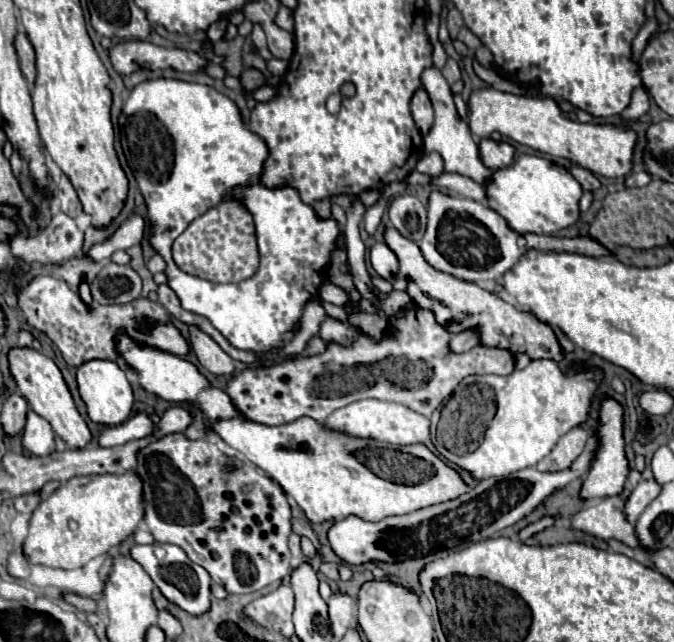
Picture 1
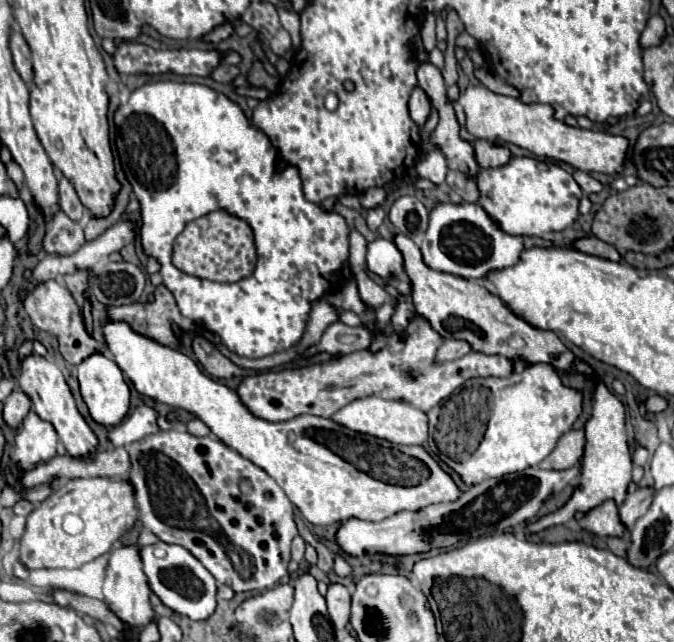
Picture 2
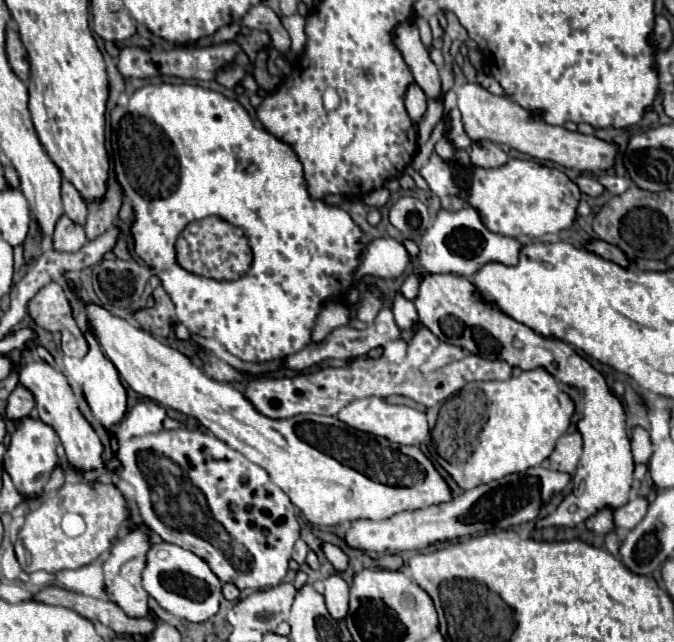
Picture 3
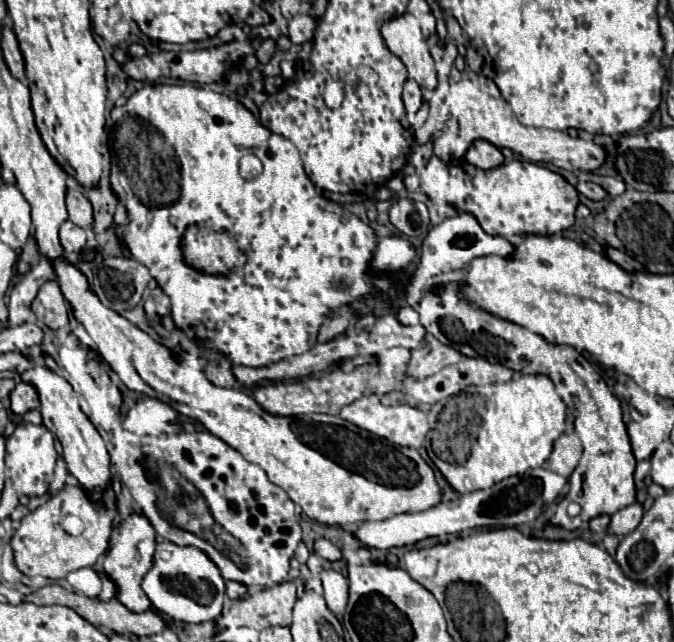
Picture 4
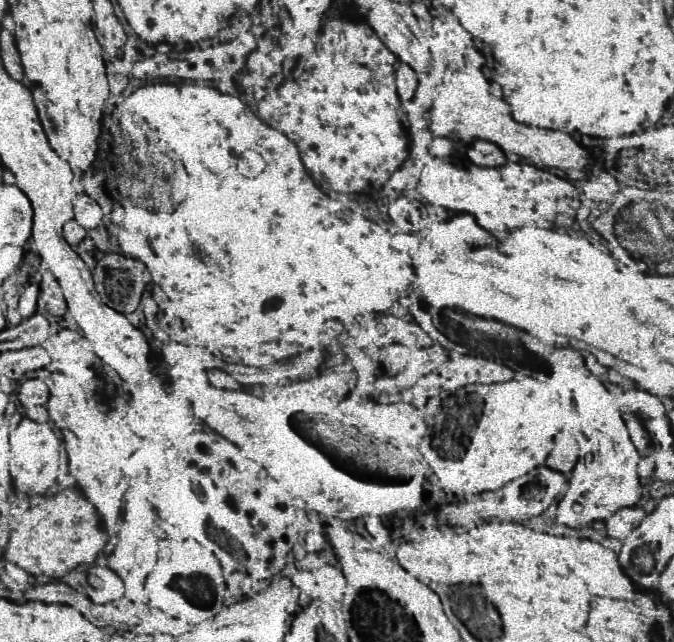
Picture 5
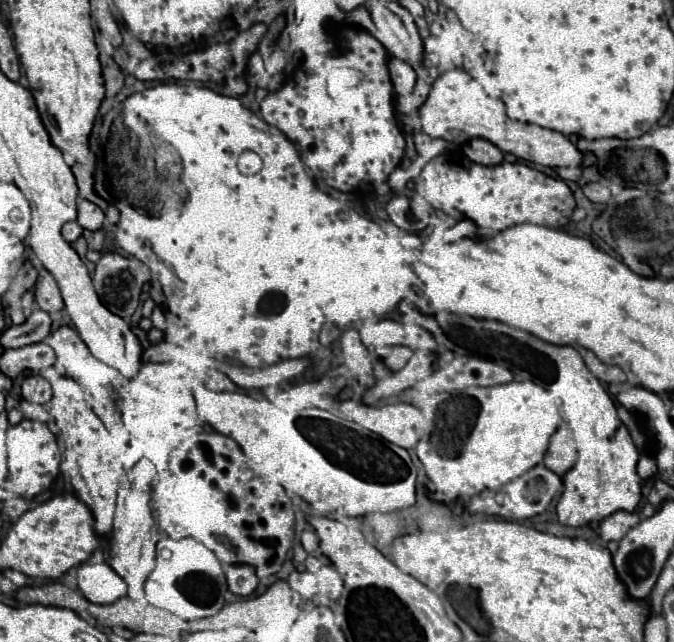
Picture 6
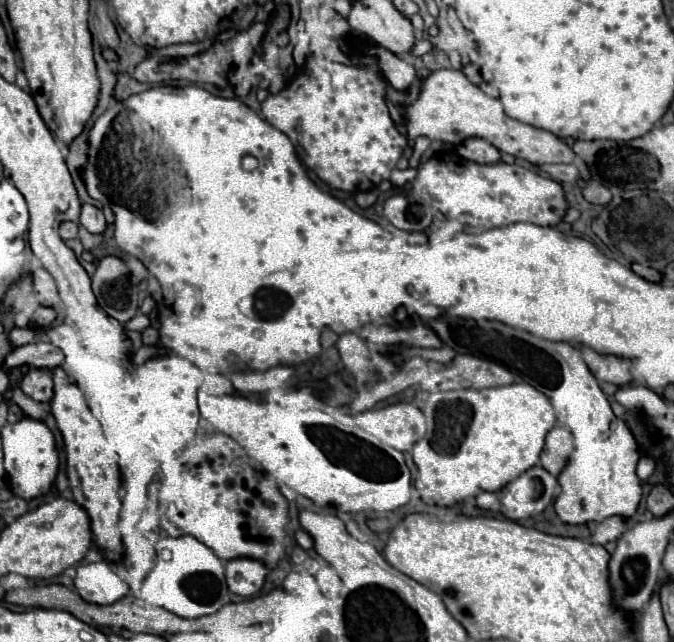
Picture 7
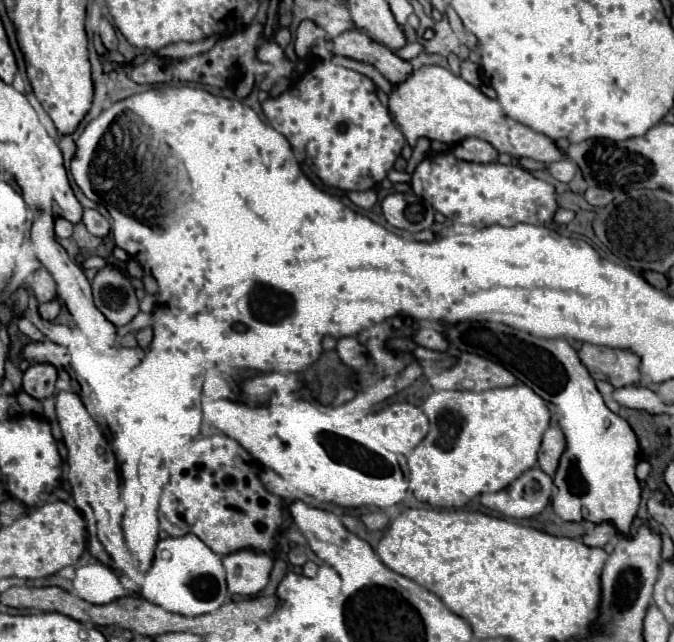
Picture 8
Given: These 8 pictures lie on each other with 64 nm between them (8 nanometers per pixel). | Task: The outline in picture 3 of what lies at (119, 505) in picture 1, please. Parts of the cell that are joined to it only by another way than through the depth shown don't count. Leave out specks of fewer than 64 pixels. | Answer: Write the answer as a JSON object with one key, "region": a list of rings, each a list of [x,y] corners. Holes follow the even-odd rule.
{"region":[[[80,480],[76,484],[64,484],[56,496],[46,498],[40,508],[32,510],[26,516],[22,530],[18,532],[18,540],[14,544],[18,562],[24,572],[60,572],[68,568],[80,568],[94,562],[102,552],[112,546],[112,540],[118,536],[118,530],[124,520],[130,518],[130,508],[124,494],[114,484],[104,484],[100,480],[88,482]],[[66,512],[78,512],[86,522],[86,532],[70,538],[62,532],[60,520]]]}

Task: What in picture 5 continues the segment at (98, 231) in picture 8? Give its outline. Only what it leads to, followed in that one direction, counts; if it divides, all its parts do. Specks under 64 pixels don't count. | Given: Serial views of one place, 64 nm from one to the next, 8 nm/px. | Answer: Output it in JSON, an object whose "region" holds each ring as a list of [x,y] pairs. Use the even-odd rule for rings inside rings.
{"region":[[[84,192],[74,194],[74,198],[72,198],[72,208],[74,208],[74,220],[76,220],[82,228],[92,230],[92,228],[98,228],[98,226],[100,226],[102,212],[100,212],[98,204],[96,204],[94,200],[90,200]]]}

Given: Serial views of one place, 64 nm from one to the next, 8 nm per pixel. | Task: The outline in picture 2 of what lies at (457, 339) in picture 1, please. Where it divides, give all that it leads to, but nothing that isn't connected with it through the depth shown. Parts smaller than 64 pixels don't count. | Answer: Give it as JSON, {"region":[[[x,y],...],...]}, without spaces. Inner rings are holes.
{"region":[[[446,340],[442,344],[442,348],[438,350],[438,360],[440,362],[456,360],[456,358],[462,358],[464,354],[468,354],[470,350],[472,350],[472,346],[466,340]]]}

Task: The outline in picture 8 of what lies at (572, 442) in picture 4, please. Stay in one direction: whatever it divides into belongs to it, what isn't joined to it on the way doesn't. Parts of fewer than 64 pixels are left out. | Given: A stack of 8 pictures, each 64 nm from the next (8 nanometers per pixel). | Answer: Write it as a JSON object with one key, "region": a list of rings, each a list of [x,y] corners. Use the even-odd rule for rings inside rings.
{"region":[[[550,426],[544,432],[542,448],[538,452],[538,466],[540,466],[540,470],[544,470],[546,474],[554,476],[554,472],[558,468],[558,460],[560,460],[560,456],[562,456],[564,450],[566,450],[564,432],[558,426]]]}

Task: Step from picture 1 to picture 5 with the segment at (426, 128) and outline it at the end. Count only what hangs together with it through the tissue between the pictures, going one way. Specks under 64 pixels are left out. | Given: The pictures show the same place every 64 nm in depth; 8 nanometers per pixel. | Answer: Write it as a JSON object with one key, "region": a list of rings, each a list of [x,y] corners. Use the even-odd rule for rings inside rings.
{"region":[[[400,64],[398,72],[396,72],[396,78],[398,78],[396,80],[396,84],[398,84],[398,96],[402,98],[402,102],[414,100],[414,92],[416,92],[416,84],[418,84],[414,72],[408,66]]]}

